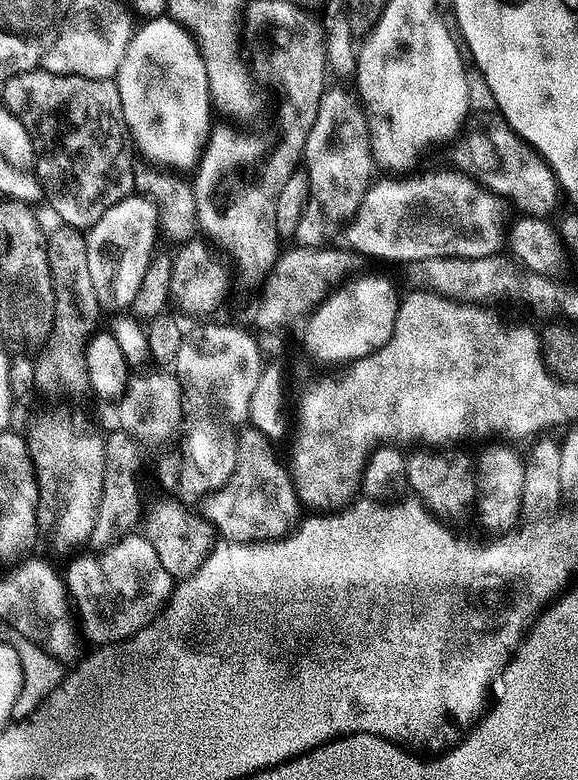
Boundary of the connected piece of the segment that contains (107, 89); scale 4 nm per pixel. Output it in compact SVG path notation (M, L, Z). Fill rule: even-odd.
M45 70L24 72L3 83L2 103L26 126L30 142L34 142L36 155L35 176L43 185L52 208L60 215L59 223L74 229L87 230L102 218L102 214L127 205L134 196L134 156L118 135L116 102L112 96L112 81L94 80L78 76L63 76Z

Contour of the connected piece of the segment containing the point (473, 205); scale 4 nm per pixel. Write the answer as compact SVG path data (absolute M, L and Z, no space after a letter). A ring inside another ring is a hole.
M448 168L435 172L425 176L423 180L413 180L411 184L370 187L352 216L350 235L356 239L355 247L365 253L388 257L457 258L456 256L464 255L480 258L485 254L499 253L504 242L503 230L510 220L508 202L461 170Z

